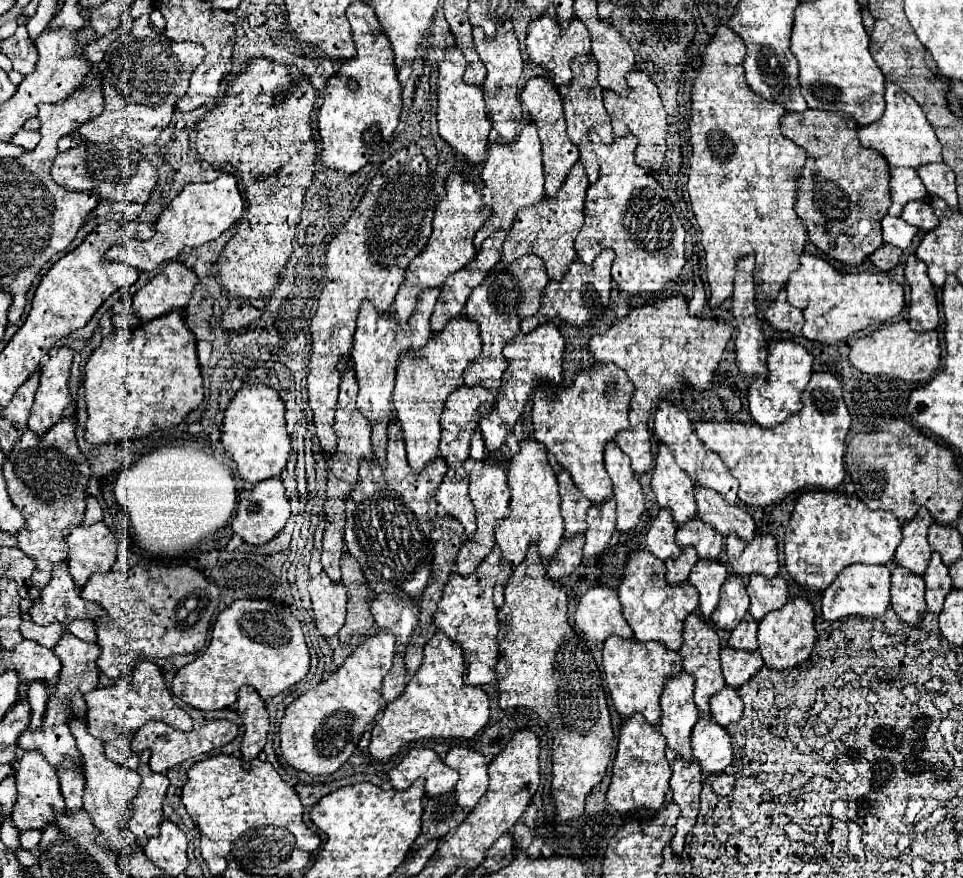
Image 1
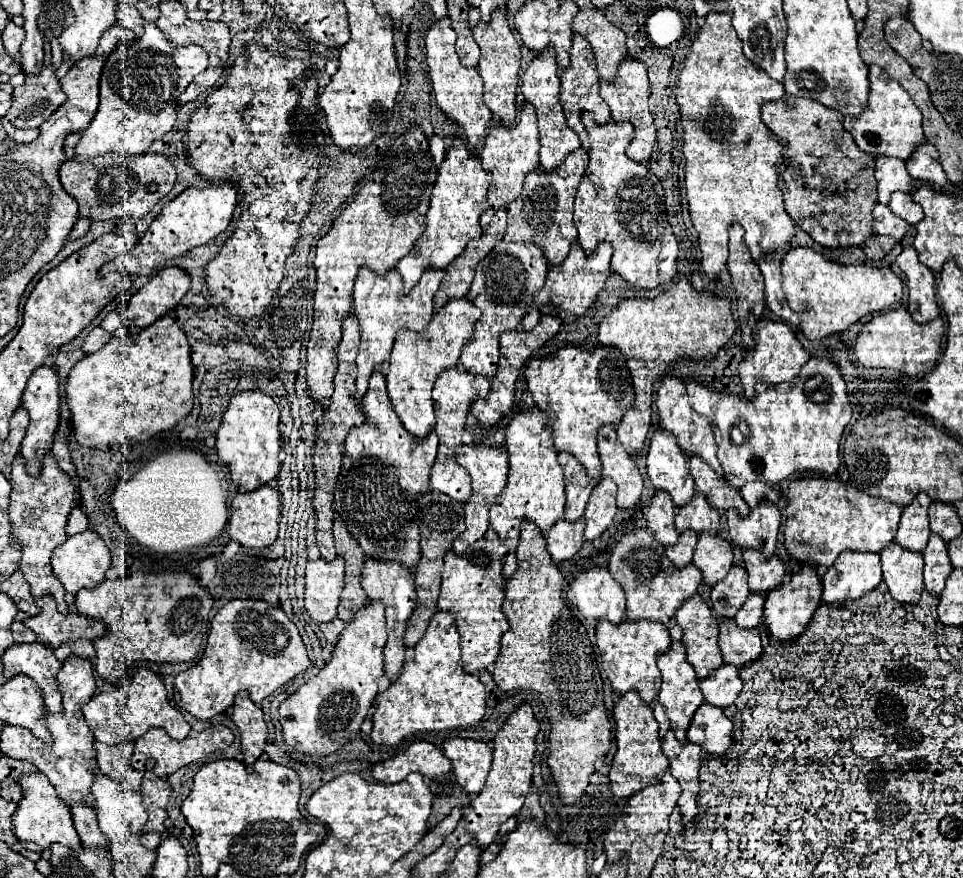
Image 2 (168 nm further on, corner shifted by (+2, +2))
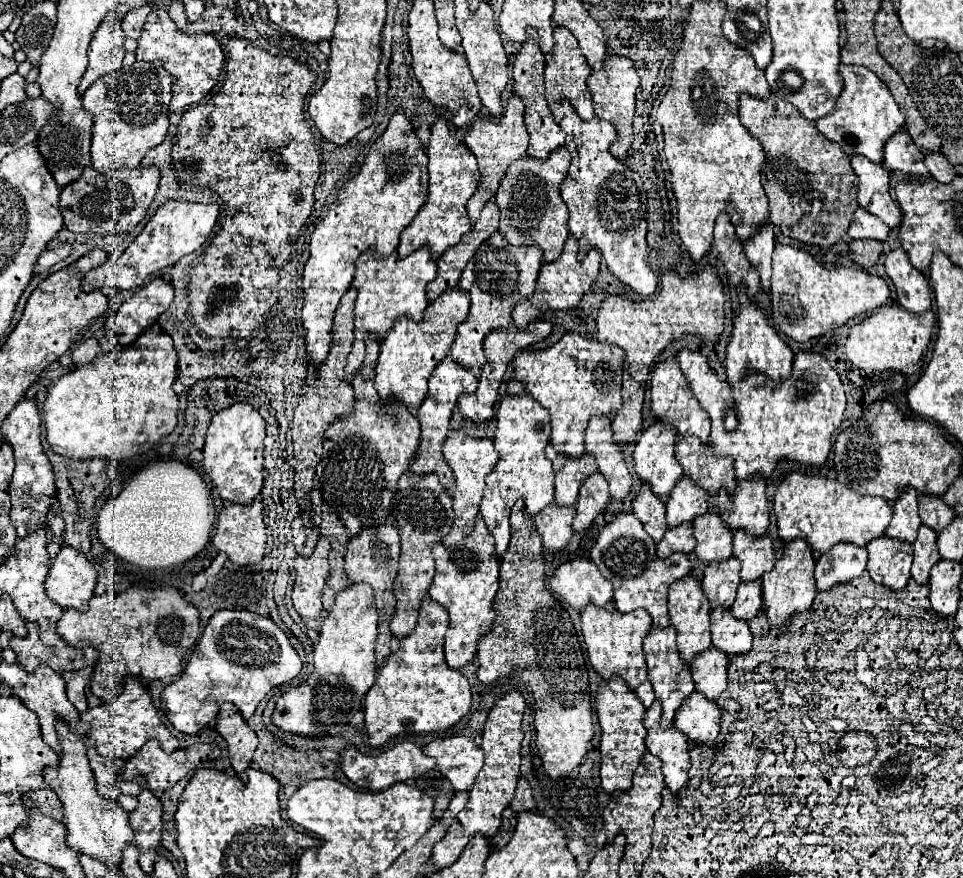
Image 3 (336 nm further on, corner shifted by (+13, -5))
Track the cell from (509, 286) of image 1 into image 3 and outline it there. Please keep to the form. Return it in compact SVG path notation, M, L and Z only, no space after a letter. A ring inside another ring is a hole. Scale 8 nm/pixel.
M495 232L491 238L487 238L477 254L467 262L459 286L469 292L471 296L471 310L465 322L457 326L457 336L451 346L451 358L467 366L475 372L481 370L485 364L483 354L483 338L487 332L497 328L507 328L511 322L511 312L519 298L527 298L535 290L537 274L543 264L543 254L539 246L509 246L505 238L501 238L501 232Z

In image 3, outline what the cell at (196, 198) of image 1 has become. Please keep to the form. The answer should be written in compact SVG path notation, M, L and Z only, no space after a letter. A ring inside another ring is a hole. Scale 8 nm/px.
M167 202L157 208L155 216L147 222L143 232L135 238L135 242L119 256L117 260L110 260L111 288L119 290L133 290L145 284L145 280L167 268L173 266L179 258L195 252L211 234L219 216L219 208L215 204L191 204L191 202Z

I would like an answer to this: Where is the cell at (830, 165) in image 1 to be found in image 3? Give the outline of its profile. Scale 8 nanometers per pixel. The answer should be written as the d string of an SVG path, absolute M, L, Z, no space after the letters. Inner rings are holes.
M749 94L739 98L739 120L747 126L751 136L755 136L765 152L763 162L763 188L769 198L769 220L779 226L779 230L795 240L815 246L833 246L843 238L847 226L853 218L853 212L859 208L857 204L857 176L849 164L849 156L835 142L827 140L815 126L813 120L807 120L799 114L795 106L779 96L771 94L761 100Z

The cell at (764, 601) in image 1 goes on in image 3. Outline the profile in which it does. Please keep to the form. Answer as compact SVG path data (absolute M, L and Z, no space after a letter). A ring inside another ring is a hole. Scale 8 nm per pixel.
M737 530L733 540L733 556L741 560L741 580L757 580L775 566L773 538L769 534L749 538L745 530Z

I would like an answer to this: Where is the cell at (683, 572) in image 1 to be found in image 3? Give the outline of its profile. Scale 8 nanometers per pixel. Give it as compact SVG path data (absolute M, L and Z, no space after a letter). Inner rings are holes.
M685 522L685 526L675 526L673 530L665 532L665 538L657 544L657 556L659 558L669 558L675 552L685 552L689 554L695 546L693 538L693 524Z

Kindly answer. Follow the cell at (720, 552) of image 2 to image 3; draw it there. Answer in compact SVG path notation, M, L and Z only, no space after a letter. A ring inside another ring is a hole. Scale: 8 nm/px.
M709 508L709 512L705 512L701 518L695 518L693 528L697 538L695 556L699 560L709 564L713 560L723 562L731 556L733 532L729 530L729 526L721 522L721 516L717 510Z

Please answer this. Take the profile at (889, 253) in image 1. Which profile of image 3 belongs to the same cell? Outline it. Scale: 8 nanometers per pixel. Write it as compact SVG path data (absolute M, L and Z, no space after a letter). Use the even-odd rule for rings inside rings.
M851 240L849 242L849 258L861 268L871 268L877 264L881 256L883 244L877 240Z

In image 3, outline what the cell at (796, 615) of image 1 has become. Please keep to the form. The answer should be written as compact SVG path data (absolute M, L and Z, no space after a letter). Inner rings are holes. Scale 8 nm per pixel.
M795 538L793 542L787 542L783 546L783 554L775 562L773 570L769 570L769 572L765 572L765 576L761 576L763 608L765 608L767 618L773 626L789 624L793 614L805 612L805 610L811 608L815 592L817 592L815 578L813 578L813 568L815 568L815 558L813 558L813 552L809 550L809 544L803 538Z

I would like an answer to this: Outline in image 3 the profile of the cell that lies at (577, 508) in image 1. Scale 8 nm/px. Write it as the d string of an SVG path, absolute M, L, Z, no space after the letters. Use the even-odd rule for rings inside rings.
M547 446L547 458L555 468L555 502L561 506L575 506L577 494L583 480L597 470L593 454L583 454L581 458L569 458Z

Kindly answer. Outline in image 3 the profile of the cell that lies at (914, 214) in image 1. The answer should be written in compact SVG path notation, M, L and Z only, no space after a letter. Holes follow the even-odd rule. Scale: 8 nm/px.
M889 192L873 194L873 198L871 198L869 206L867 206L867 212L871 212L873 216L879 216L881 220L885 220L887 226L891 226L891 228L897 228L899 222L901 222L901 212L899 212L899 208L893 202Z

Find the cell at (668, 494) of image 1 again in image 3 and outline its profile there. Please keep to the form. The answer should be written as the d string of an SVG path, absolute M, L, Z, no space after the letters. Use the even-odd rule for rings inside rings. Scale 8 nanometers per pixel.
M657 420L655 424L651 424L643 434L641 438L637 440L635 444L635 452L633 452L633 462L635 462L635 472L641 480L645 480L651 490L665 502L673 490L673 486L677 484L677 480L681 478L683 470L681 470L681 464L677 462L675 458L675 442L677 442L677 430L675 426L663 422L663 420Z

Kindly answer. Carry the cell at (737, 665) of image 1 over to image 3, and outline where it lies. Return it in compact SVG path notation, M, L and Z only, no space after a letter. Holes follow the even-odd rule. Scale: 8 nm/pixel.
M725 608L711 610L711 638L713 638L713 646L729 656L749 652L753 642L747 622L733 618L731 610Z

